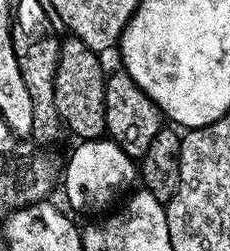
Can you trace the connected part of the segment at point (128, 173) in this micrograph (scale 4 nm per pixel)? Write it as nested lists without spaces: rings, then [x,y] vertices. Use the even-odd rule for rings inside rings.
[[[111,138],[80,140],[77,145],[68,165],[62,168],[62,188],[64,184],[64,196],[69,204],[67,207],[77,208],[80,212],[103,213],[107,204],[115,205],[133,187],[132,179],[135,181],[138,176],[137,165],[133,157],[128,156],[126,150],[118,147]]]

